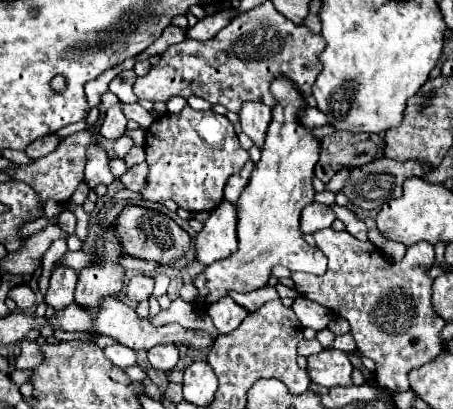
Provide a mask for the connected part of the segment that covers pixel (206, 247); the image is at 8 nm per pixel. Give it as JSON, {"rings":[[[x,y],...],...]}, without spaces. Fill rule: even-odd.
{"rings":[[[223,200],[197,234],[197,262],[209,266],[237,250],[237,206]]]}

